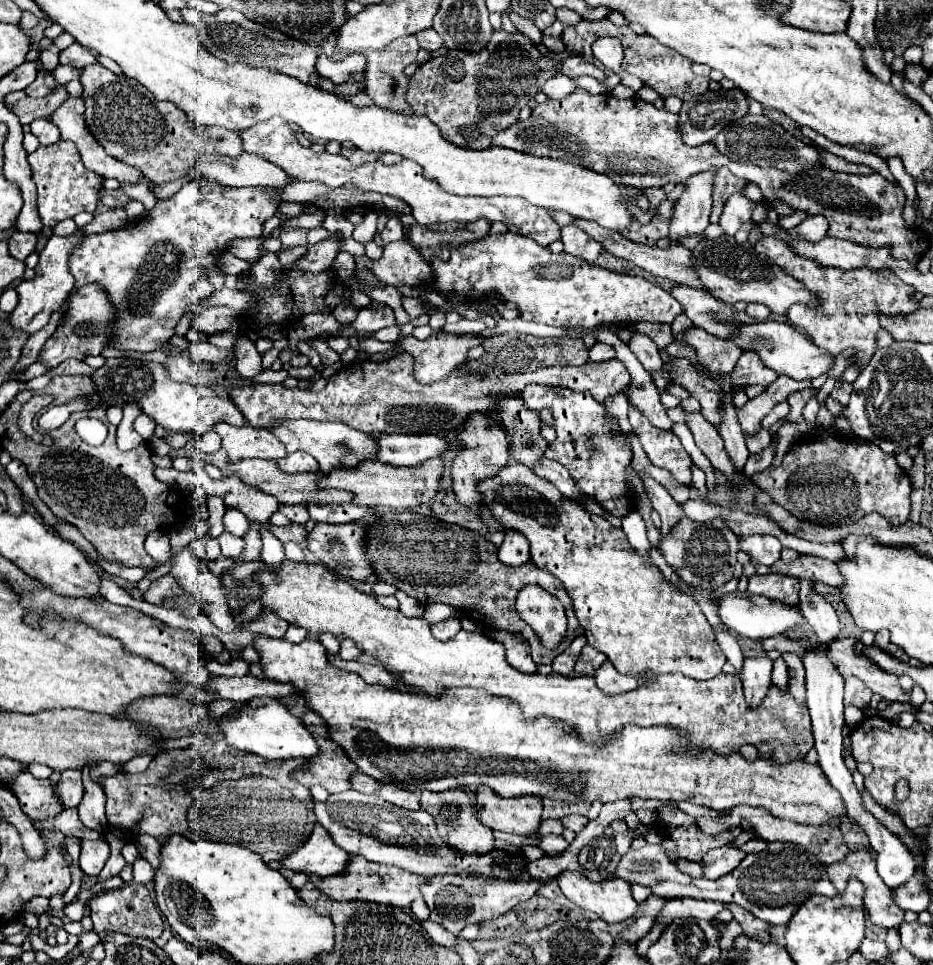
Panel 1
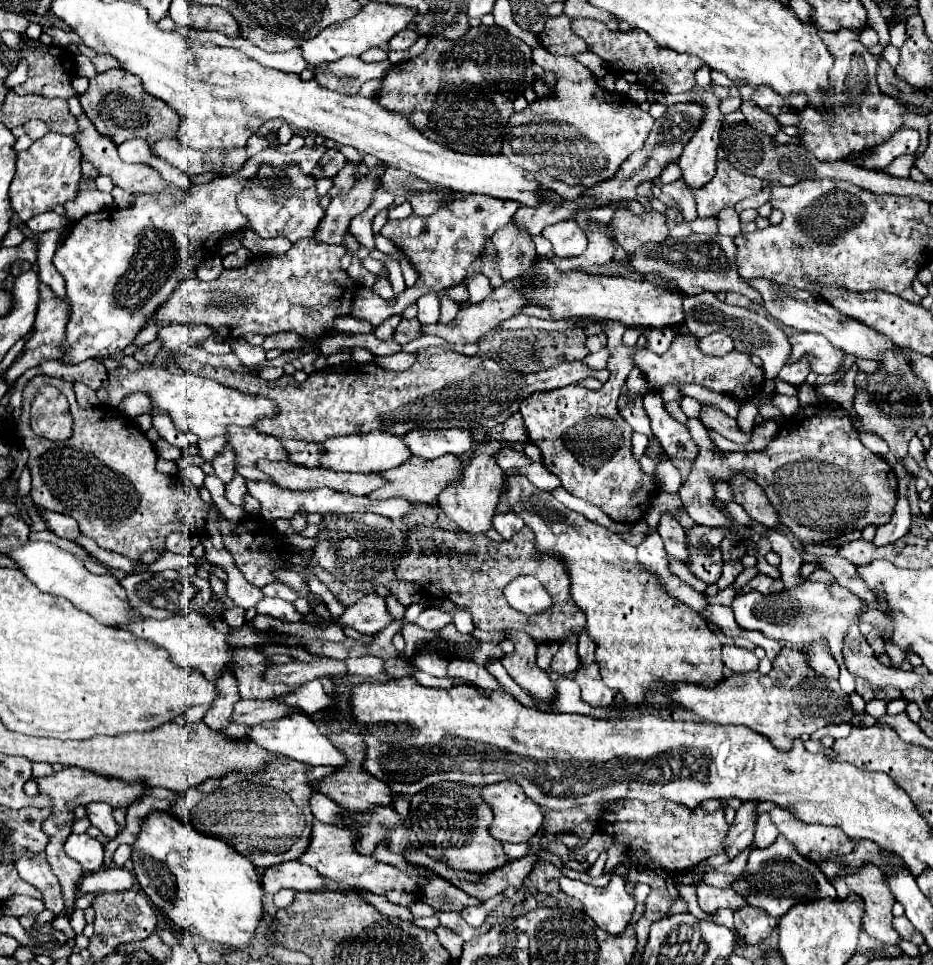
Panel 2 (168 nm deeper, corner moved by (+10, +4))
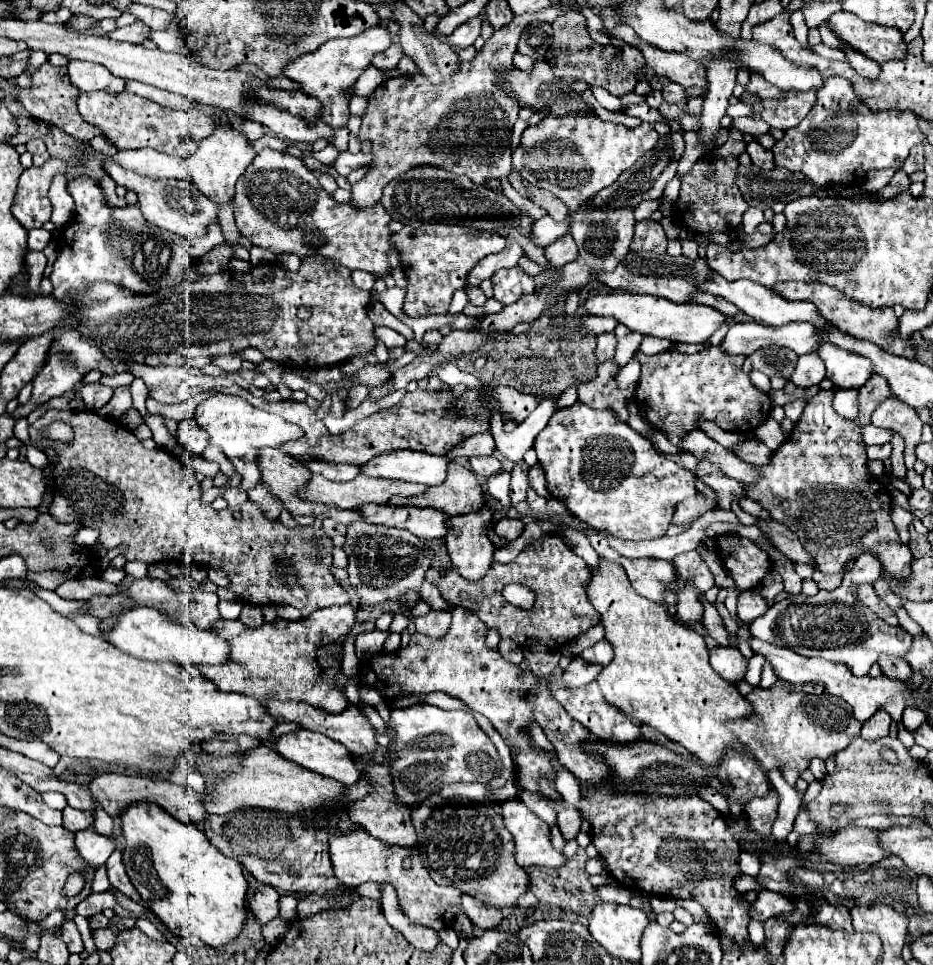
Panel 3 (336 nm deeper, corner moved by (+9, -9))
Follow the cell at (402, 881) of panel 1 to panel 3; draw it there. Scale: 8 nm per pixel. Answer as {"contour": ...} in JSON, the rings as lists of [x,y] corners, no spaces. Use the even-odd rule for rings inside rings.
{"contour":[[[261,884],[253,896],[249,896],[249,912],[255,916],[255,920],[265,926],[267,922],[271,922],[277,914],[279,914],[279,892],[273,886]]]}

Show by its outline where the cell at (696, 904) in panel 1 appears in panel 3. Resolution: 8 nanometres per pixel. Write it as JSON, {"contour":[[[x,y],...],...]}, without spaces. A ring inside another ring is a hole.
{"contour":[[[763,890],[759,892],[757,900],[751,904],[751,910],[749,910],[749,916],[753,920],[769,920],[773,916],[779,916],[779,914],[785,914],[785,912],[793,912],[795,906],[789,898],[777,894],[777,892],[771,892],[771,890]]]}

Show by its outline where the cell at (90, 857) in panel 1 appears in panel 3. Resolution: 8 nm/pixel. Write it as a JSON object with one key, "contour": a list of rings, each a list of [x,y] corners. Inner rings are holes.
{"contour":[[[89,826],[75,834],[75,846],[77,846],[81,858],[91,868],[99,868],[101,864],[107,862],[111,852],[117,848],[117,842],[115,842],[115,838],[103,836],[93,826]]]}

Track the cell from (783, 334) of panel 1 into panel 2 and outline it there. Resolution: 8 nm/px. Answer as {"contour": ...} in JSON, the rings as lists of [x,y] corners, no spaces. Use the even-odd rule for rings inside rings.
{"contour":[[[794,333],[788,365],[792,365],[792,361],[800,361],[800,357],[808,357],[812,373],[832,375],[840,367],[844,355],[846,353],[842,349],[832,347],[824,335]]]}

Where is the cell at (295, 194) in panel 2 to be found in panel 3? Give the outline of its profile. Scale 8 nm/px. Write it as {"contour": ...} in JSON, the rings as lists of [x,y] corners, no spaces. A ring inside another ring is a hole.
{"contour":[[[271,148],[261,150],[255,160],[247,166],[245,174],[237,180],[237,194],[233,198],[235,206],[235,222],[243,236],[247,236],[253,246],[267,248],[275,254],[317,254],[325,262],[325,266],[341,266],[347,270],[365,270],[379,278],[385,278],[391,274],[389,264],[389,252],[393,250],[391,242],[391,230],[389,222],[391,216],[385,212],[381,202],[369,206],[369,208],[357,208],[351,202],[339,204],[331,194],[321,190],[317,178],[313,172],[295,156],[287,152],[275,152]]]}

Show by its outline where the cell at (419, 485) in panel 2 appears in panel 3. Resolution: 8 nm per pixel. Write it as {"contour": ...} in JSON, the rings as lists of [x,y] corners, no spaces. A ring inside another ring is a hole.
{"contour":[[[451,462],[451,464],[449,464],[449,470],[447,470],[447,478],[445,478],[443,484],[431,486],[425,494],[413,496],[413,498],[409,498],[409,500],[405,500],[405,498],[393,498],[389,504],[431,506],[431,508],[437,508],[437,510],[445,510],[447,514],[461,516],[461,514],[469,514],[469,512],[473,512],[473,510],[481,510],[481,506],[487,504],[487,498],[485,498],[483,486],[481,486],[479,478],[475,476],[475,472],[471,472],[471,470],[469,470],[465,464],[461,464],[461,462]]]}

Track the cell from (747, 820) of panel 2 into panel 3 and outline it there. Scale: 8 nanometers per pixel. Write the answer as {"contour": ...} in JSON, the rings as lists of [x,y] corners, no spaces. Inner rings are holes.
{"contour":[[[769,784],[769,794],[765,794],[765,798],[751,798],[745,804],[745,814],[749,816],[749,824],[757,834],[763,836],[771,834],[771,826],[777,818],[777,806],[779,806],[779,794],[771,784]]]}

